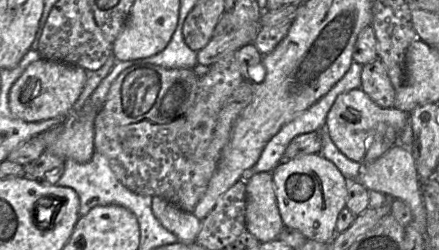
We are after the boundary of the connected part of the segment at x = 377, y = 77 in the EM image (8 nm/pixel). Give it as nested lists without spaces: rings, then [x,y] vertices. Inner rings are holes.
[[[376,58],[363,65],[360,87],[378,106],[394,107],[395,88],[393,87],[383,62]]]

